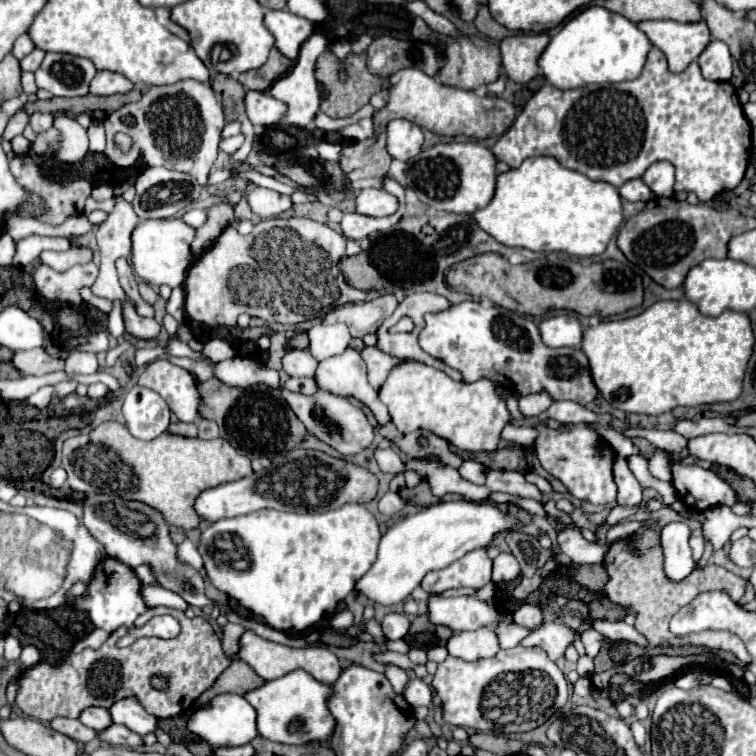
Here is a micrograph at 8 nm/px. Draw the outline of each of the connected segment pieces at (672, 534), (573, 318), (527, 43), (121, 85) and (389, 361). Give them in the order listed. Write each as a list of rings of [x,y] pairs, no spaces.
[[[670,522],[662,528],[660,544],[664,550],[664,570],[672,580],[684,580],[696,566],[688,538],[690,528],[684,522]]]
[[[557,311],[540,322],[540,334],[550,348],[580,348],[582,324],[578,316],[570,311]]]
[[[516,34],[500,42],[502,66],[508,78],[528,84],[538,74],[538,58],[550,42],[548,34]]]
[[[100,70],[94,80],[90,82],[90,94],[94,96],[112,96],[114,94],[126,94],[134,88],[130,80],[126,80],[122,74]]]
[[[366,346],[360,352],[360,356],[364,358],[364,362],[368,366],[368,382],[372,384],[374,390],[380,390],[382,382],[390,374],[390,370],[402,362],[396,356],[390,356],[390,354],[386,354],[386,352],[378,350],[378,348],[372,348],[372,346]]]

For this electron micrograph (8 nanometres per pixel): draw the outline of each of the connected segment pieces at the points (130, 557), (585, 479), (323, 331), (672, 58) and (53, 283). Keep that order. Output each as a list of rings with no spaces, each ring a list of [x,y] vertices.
[[[88,494],[84,500],[84,518],[82,524],[90,530],[90,534],[106,548],[112,558],[136,568],[144,562],[154,566],[158,582],[162,588],[168,588],[180,594],[190,606],[210,606],[212,600],[204,594],[204,580],[202,574],[194,568],[180,564],[176,558],[176,544],[170,538],[168,524],[160,512],[142,504],[142,502],[128,502],[120,496],[108,494]]]
[[[546,422],[536,424],[538,438],[534,442],[534,452],[542,468],[556,480],[560,480],[568,494],[576,500],[586,500],[590,504],[610,504],[616,502],[616,484],[612,476],[612,464],[616,452],[612,446],[602,444],[596,430],[586,424],[570,424],[564,430],[554,430]]]
[[[316,324],[308,330],[310,336],[310,354],[318,360],[342,354],[352,336],[346,324]]]
[[[674,20],[640,22],[638,28],[646,32],[650,42],[660,48],[668,58],[670,72],[682,72],[688,64],[698,60],[708,42],[712,40],[710,30],[704,22],[682,24]]]
[[[94,262],[76,264],[64,274],[42,264],[34,274],[34,284],[36,284],[36,290],[46,300],[62,300],[62,302],[70,302],[70,304],[82,304],[78,290],[82,286],[92,286],[96,276],[98,276],[98,266]]]

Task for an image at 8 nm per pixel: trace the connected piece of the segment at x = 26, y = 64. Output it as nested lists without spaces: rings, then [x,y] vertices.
[[[34,50],[32,54],[28,54],[22,62],[20,62],[20,66],[22,66],[22,70],[30,70],[30,72],[36,72],[38,68],[40,68],[40,64],[42,64],[42,60],[44,60],[44,56],[46,56],[46,52],[44,50]]]

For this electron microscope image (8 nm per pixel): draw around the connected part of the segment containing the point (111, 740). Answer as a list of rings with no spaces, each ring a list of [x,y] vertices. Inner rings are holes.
[[[112,724],[104,732],[100,732],[98,736],[102,740],[106,740],[108,744],[112,744],[112,746],[126,746],[126,748],[140,748],[140,746],[144,746],[140,734],[128,730],[126,726],[120,726],[120,724]]]

